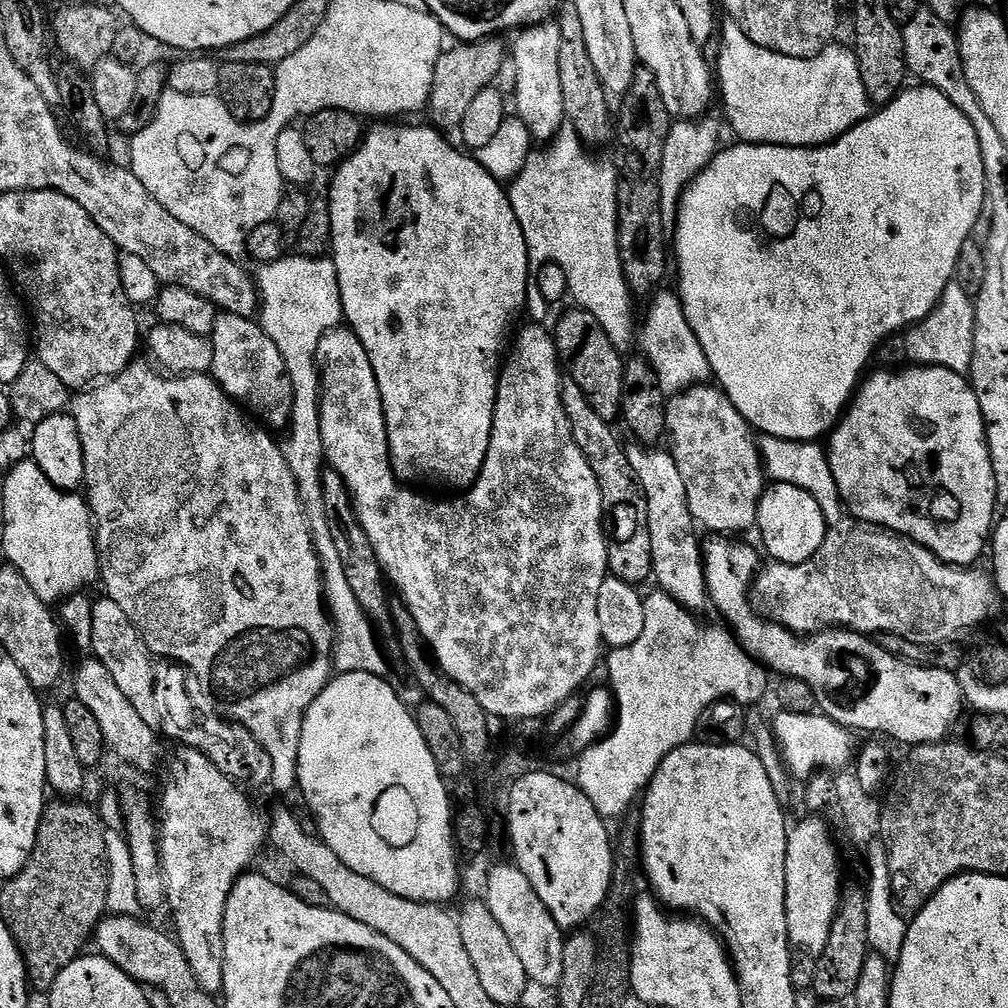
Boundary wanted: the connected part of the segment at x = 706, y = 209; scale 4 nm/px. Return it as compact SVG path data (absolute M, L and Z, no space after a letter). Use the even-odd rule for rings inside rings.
M915 87L901 91L895 100L873 111L849 132L819 148L787 148L781 144L743 142L736 142L733 148L725 147L697 174L680 197L674 221L674 260L680 263L680 302L684 305L690 330L694 330L710 362L715 383L757 433L775 436L777 440L809 442L819 441L819 436L827 437L847 409L865 375L868 359L871 361L875 357L881 342L887 336L903 333L932 313L944 291L953 283L963 244L973 235L980 215L983 212L985 215L988 179L984 173L980 139L970 118L966 118L966 114L962 114L962 110L958 110L958 106L954 106L954 102L950 102L950 98L937 88Z

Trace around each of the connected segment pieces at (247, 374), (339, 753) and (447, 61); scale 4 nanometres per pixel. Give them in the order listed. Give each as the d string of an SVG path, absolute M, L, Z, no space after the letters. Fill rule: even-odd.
M224 312L217 315L210 339L214 352L210 375L220 385L220 389L253 417L261 416L256 418L269 429L287 429L292 418L292 383L278 346L274 346L259 323L246 316Z
M345 672L337 675L335 678L328 681L328 685L322 690L322 694L318 694L316 701L308 708L308 712L304 715L302 722L302 734L300 735L300 749L298 750L298 762L296 763L296 778L295 783L300 784L300 792L304 795L304 800L308 803L310 811L316 815L316 828L319 839L323 840L326 846L330 846L330 850L334 850L334 854L338 854L338 858L342 858L342 862L346 862L346 866L350 866L350 870L354 870L354 874L362 874L366 878L370 878L374 882L378 882L378 886L382 886L382 890L390 890L390 894L398 894L398 898L406 898L413 900L419 904L439 904L441 906L447 905L447 900L452 900L456 896L456 887L460 884L460 872L456 869L456 856L458 857L458 845L454 835L454 804L448 801L448 792L444 789L446 784L445 777L440 775L438 766L434 762L434 754L430 754L430 746L426 746L426 738L422 738L422 730L418 730L418 722L415 715L410 711L406 705L400 701L400 696L394 689L388 685L389 681L382 676L375 676L374 674L358 674L357 672Z
M500 38L474 40L471 42L453 43L453 48L445 51L436 63L435 81L432 84L430 101L431 123L440 130L459 129L466 118L466 110L470 110L470 102L482 94L482 90L493 87L497 83L500 71L506 62L506 46Z

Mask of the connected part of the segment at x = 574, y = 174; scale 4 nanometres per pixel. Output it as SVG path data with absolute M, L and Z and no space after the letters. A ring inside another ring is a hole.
M564 126L557 133L554 140L551 141L543 150L530 155L525 162L524 169L517 174L516 178L511 181L510 187L507 189L510 202L514 206L514 214L518 218L518 222L522 226L522 234L528 243L528 258L529 261L535 262L537 265L543 266L546 264L556 264L566 274L566 282L568 283L568 290L571 299L576 299L581 309L590 314L594 314L594 318L598 318L598 322L602 322L602 330L606 330L606 334L612 339L616 345L625 346L632 340L632 299L634 293L628 286L628 280L624 276L624 263L620 257L620 223L618 222L618 182L620 181L618 175L618 168L611 159L608 160L595 160L591 156L589 149L581 143L580 136L571 126ZM604 244L604 264L587 264L584 261L584 251L596 252Z

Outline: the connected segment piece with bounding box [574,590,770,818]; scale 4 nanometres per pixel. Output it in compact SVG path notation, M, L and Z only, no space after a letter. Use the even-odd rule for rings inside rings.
M656 590L654 594L645 599L644 602L644 625L642 626L642 634L638 634L638 642L634 642L625 648L614 648L607 653L606 668L608 664L608 680L610 691L614 697L614 723L607 736L591 744L589 748L584 749L579 753L578 760L580 765L576 768L576 776L574 775L575 783L580 785L580 788L586 794L586 798L590 798L590 802L594 802L594 810L598 810L598 814L605 818L623 817L628 808L631 808L637 803L638 797L647 789L648 784L652 781L652 776L658 770L658 766L667 756L680 748L683 744L689 743L695 737L696 723L702 714L702 710L706 710L716 700L734 700L741 706L749 706L748 704L760 704L763 701L766 690L768 689L768 681L770 673L763 664L759 664L753 656L745 652L744 647L736 640L735 635L727 627L707 628L704 624L699 624L697 617L688 609L683 608L673 596L668 596L667 593Z

